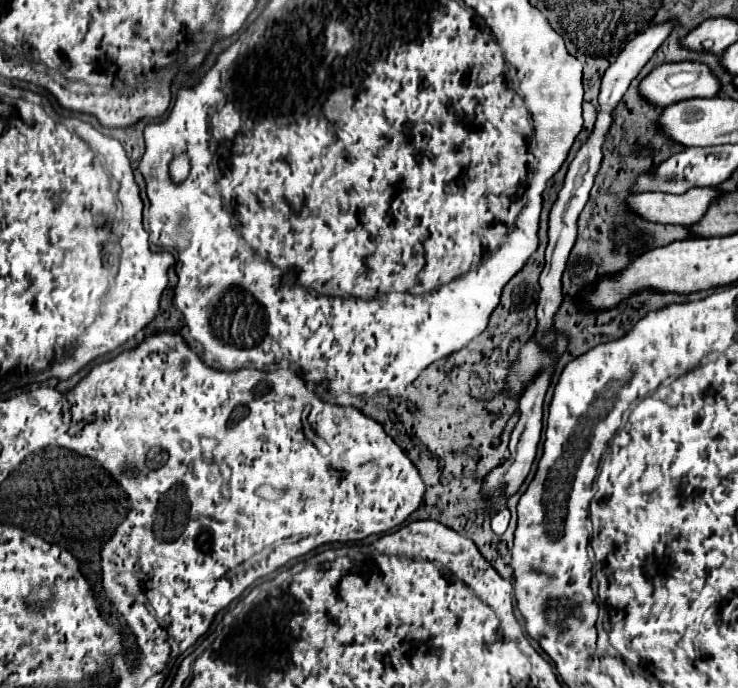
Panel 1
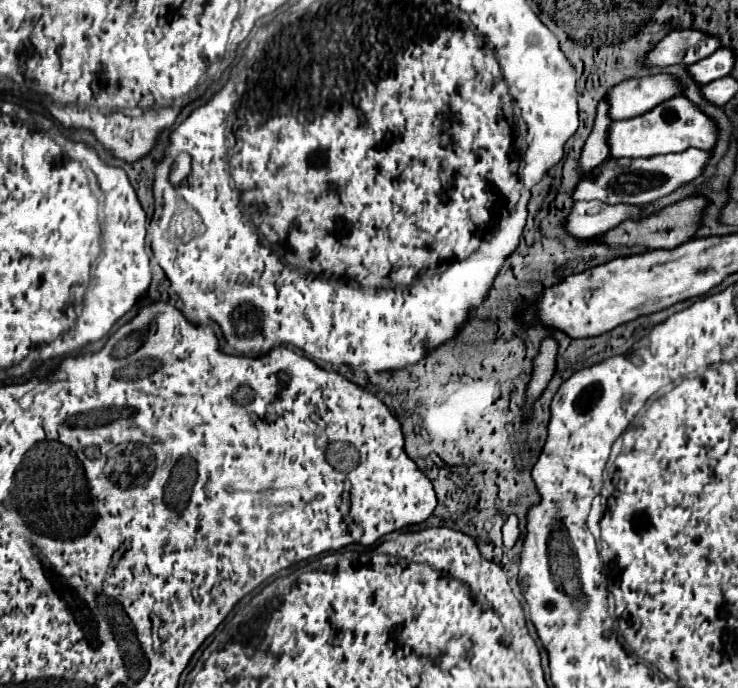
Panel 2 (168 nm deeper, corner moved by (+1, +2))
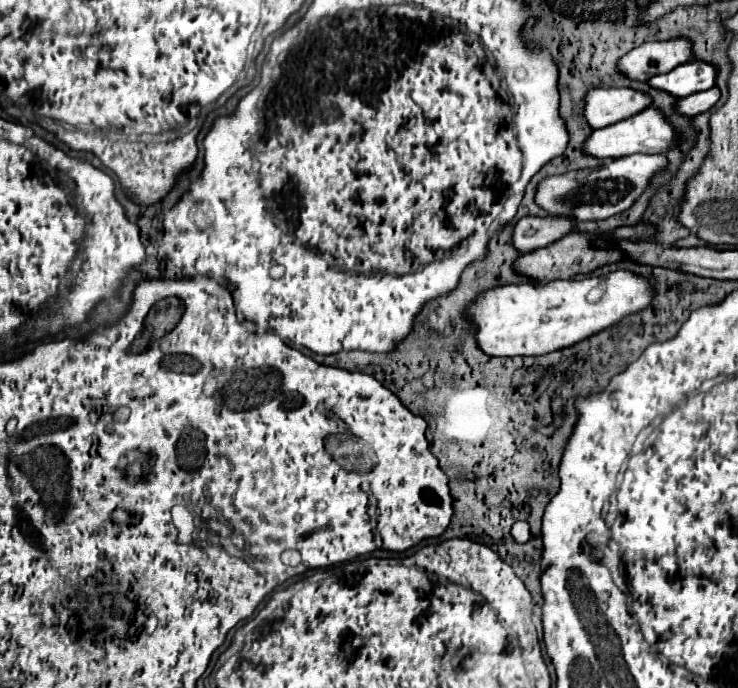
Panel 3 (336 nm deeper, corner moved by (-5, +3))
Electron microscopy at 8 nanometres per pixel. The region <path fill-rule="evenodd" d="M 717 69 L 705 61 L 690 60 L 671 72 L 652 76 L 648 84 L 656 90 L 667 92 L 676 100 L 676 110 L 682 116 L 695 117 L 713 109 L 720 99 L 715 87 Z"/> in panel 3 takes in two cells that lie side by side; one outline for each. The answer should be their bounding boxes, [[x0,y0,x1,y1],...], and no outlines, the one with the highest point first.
[[648,60,717,98],[676,87,720,117]]

